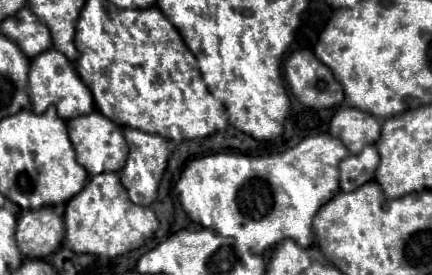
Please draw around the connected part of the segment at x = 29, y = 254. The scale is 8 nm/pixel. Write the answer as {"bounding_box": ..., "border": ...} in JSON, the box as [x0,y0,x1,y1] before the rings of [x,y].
{"bounding_box":[16,206,64,258],"border":[[[50,206],[26,210],[18,216],[16,242],[26,258],[46,258],[60,248],[64,220]]]}

